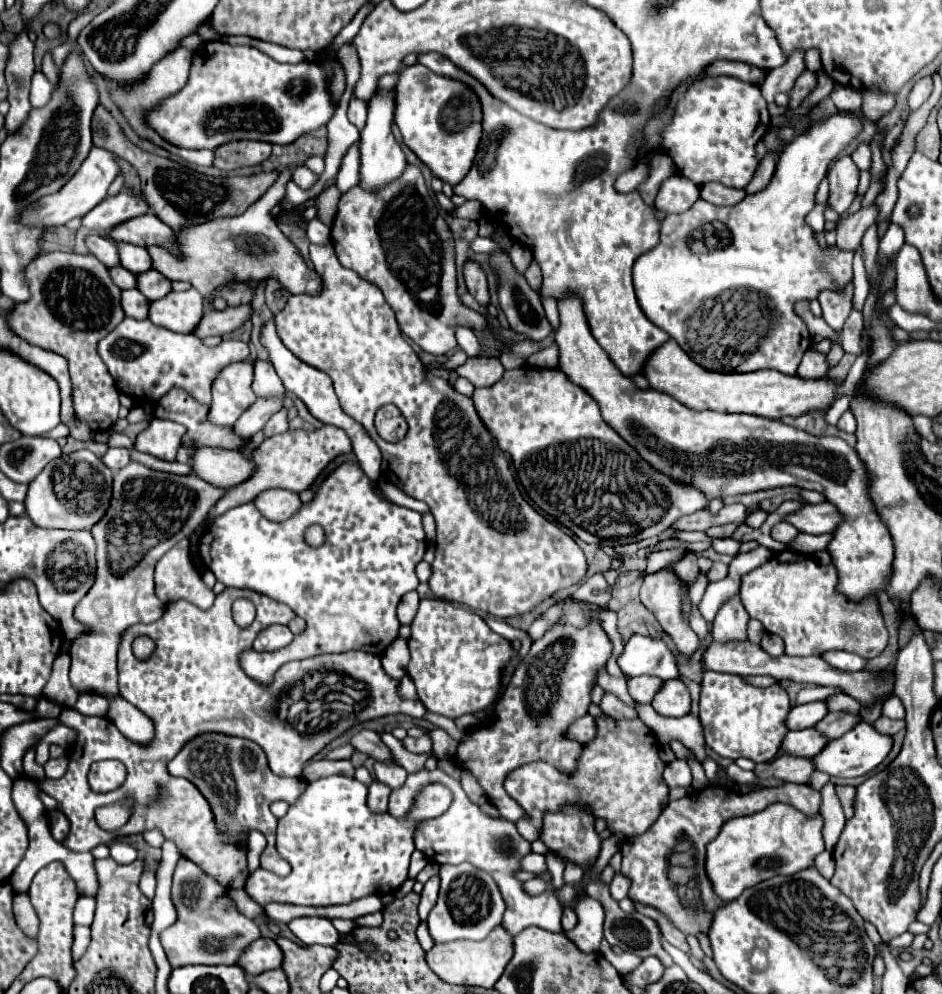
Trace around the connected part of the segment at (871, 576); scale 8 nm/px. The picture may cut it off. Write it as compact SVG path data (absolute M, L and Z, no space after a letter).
M576 295L560 299L558 311L560 325L554 339L560 351L560 371L596 399L602 419L632 445L646 463L682 485L694 485L708 501L786 485L824 493L844 515L844 523L836 529L828 545L832 563L838 569L838 589L848 593L852 601L860 601L884 589L884 575L888 575L888 567L892 565L892 539L888 539L888 529L880 523L866 495L868 477L864 463L860 463L852 447L842 443L840 437L812 437L786 423L756 419L754 415L694 411L666 393L654 389L642 391L630 377L620 373L606 351L596 343L582 301Z

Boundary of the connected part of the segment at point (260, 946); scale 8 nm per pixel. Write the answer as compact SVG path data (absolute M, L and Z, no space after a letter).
M260 937L252 941L246 951L242 951L236 965L242 967L244 973L248 975L258 975L268 969L278 969L282 965L282 951L274 939Z

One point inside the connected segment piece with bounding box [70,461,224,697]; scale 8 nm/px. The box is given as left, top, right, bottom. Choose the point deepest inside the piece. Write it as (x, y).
(150, 511)

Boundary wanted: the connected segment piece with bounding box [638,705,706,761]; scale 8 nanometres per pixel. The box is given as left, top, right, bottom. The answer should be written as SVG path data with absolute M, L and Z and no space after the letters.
M650 705L638 707L638 717L656 733L660 743L670 743L672 739L678 739L684 743L684 747L692 749L700 761L706 759L704 753L704 739L702 739L702 725L698 717L684 715L684 717L662 717L656 713Z

